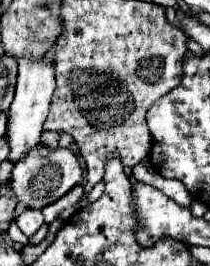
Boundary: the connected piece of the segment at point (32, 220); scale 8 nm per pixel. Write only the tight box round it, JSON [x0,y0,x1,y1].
[17,210,43,236]

